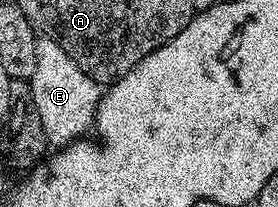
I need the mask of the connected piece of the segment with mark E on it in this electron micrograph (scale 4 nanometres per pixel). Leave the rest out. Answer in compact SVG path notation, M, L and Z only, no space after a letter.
M39 38L37 68L33 68L29 85L37 116L41 116L41 128L45 128L45 136L52 147L62 148L78 143L82 134L92 133L101 97L100 83L85 76L85 72L77 68L69 52L61 48L61 44L48 38Z

